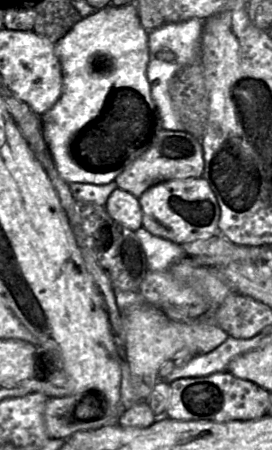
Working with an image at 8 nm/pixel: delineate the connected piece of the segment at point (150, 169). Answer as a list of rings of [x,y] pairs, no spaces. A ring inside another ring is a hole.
[[[162,130],[150,148],[135,159],[114,181],[117,188],[138,198],[148,188],[160,182],[200,178],[203,175],[203,169],[204,158],[201,139],[186,131]]]

